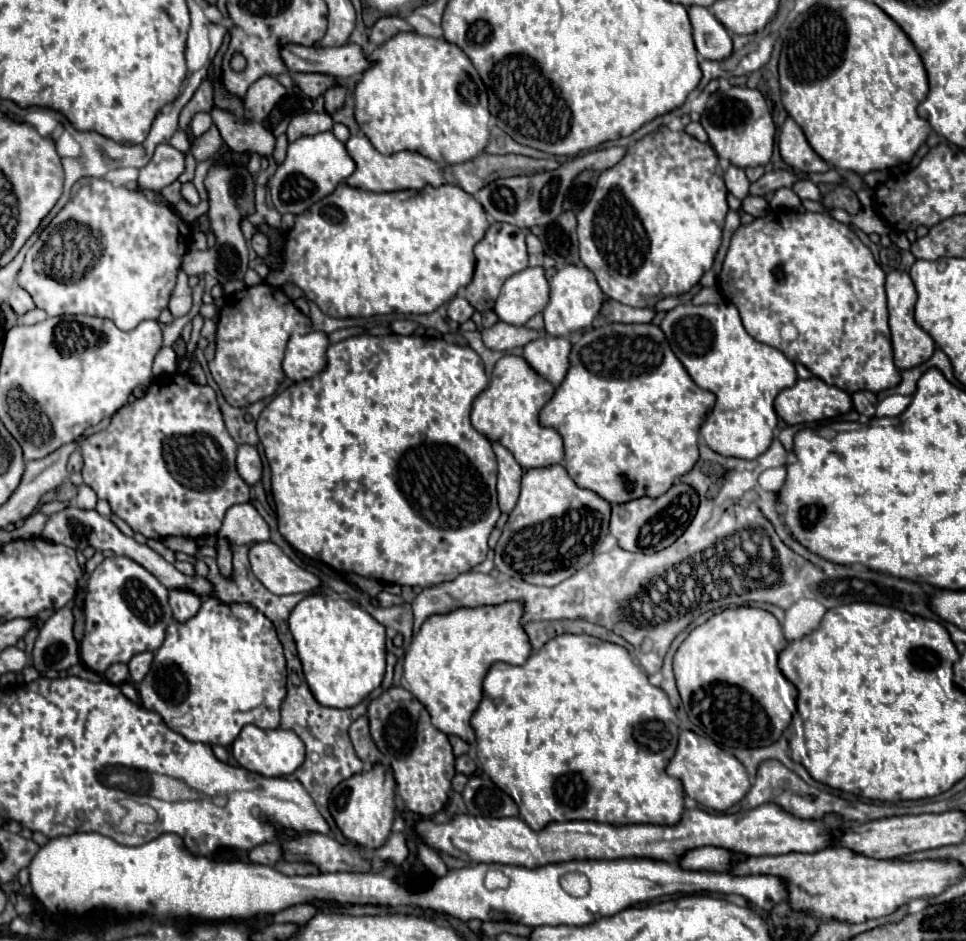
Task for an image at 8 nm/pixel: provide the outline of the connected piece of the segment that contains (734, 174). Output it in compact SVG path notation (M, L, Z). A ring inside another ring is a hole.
M730 166L730 168L726 170L724 180L726 180L726 188L728 188L738 200L744 200L744 198L750 194L750 190L748 190L748 188L750 188L750 182L748 182L748 178L746 178L746 174L744 174L742 168Z

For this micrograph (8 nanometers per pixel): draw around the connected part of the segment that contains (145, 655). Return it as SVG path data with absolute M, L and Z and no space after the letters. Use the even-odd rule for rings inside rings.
M142 652L142 654L136 654L130 662L128 662L128 668L130 668L130 678L134 682L140 682L148 670L150 670L150 664L152 664L152 658L154 658L154 652Z

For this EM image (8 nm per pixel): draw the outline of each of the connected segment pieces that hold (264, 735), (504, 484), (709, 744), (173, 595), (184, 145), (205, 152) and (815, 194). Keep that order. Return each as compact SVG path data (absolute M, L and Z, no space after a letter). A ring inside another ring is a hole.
M244 726L232 744L232 754L236 762L248 772L260 776L288 776L304 762L304 742L296 736L294 730L262 730L258 726Z
M494 442L492 448L498 458L498 506L502 512L508 514L516 506L520 496L522 468L502 444Z
M682 730L678 738L678 748L670 760L666 772L684 782L684 790L690 798L700 802L706 808L724 812L740 802L750 790L750 780L746 768L724 747L716 744L712 738L698 736L690 730Z
M170 590L170 606L174 610L176 622L188 622L188 618L194 618L200 610L202 598L198 598L192 592L186 590Z
M178 130L170 140L170 144L181 151L182 153L186 153L190 149L190 143L185 131Z
M212 126L206 134L202 134L200 138L194 140L194 144L192 144L192 154L194 154L196 162L202 162L202 160L208 160L208 158L212 158L214 154L218 154L220 148L222 148L220 132L218 132L216 126Z
M798 180L798 182L792 186L792 190L794 190L802 200L804 200L804 198L808 198L808 200L820 200L820 198L822 198L818 186L816 186L814 182L810 182L810 180Z

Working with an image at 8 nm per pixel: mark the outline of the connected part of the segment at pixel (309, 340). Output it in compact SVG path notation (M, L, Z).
M312 330L308 334L292 334L284 356L284 372L290 380L306 380L326 368L328 334Z

